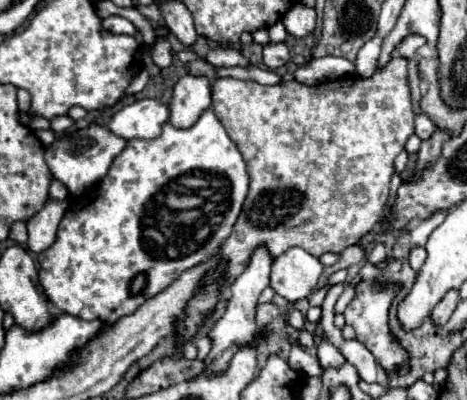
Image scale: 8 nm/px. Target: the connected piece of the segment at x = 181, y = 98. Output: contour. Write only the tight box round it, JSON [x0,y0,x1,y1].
[170,75,212,129]

